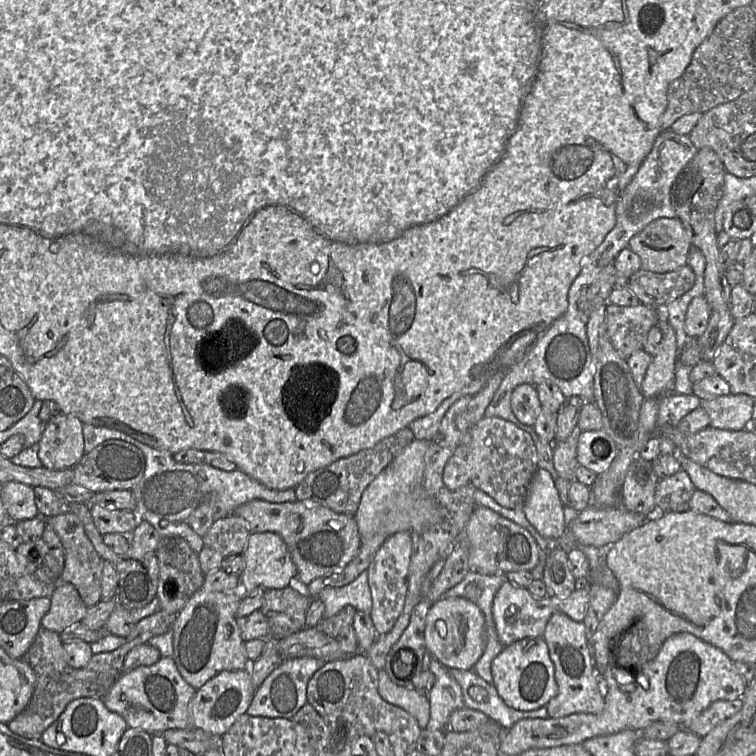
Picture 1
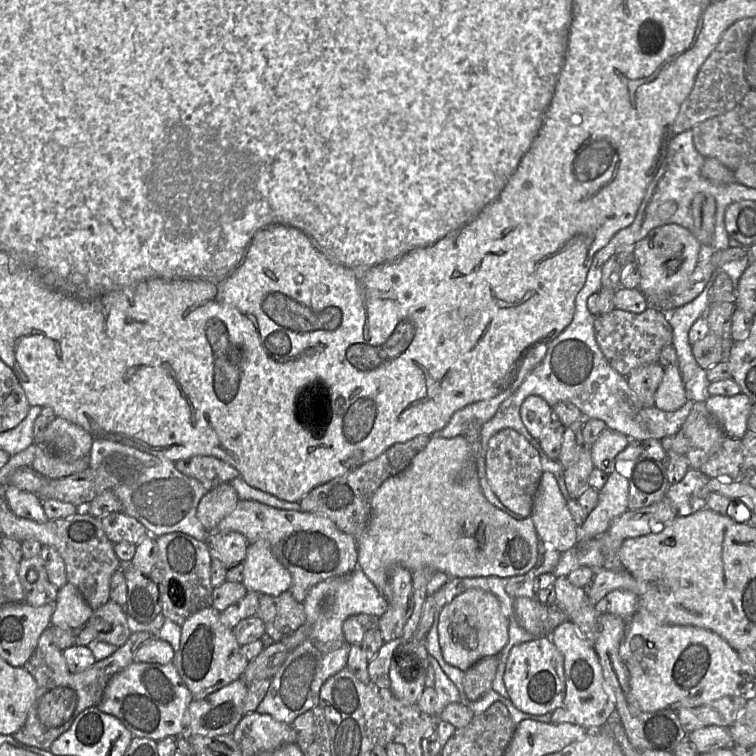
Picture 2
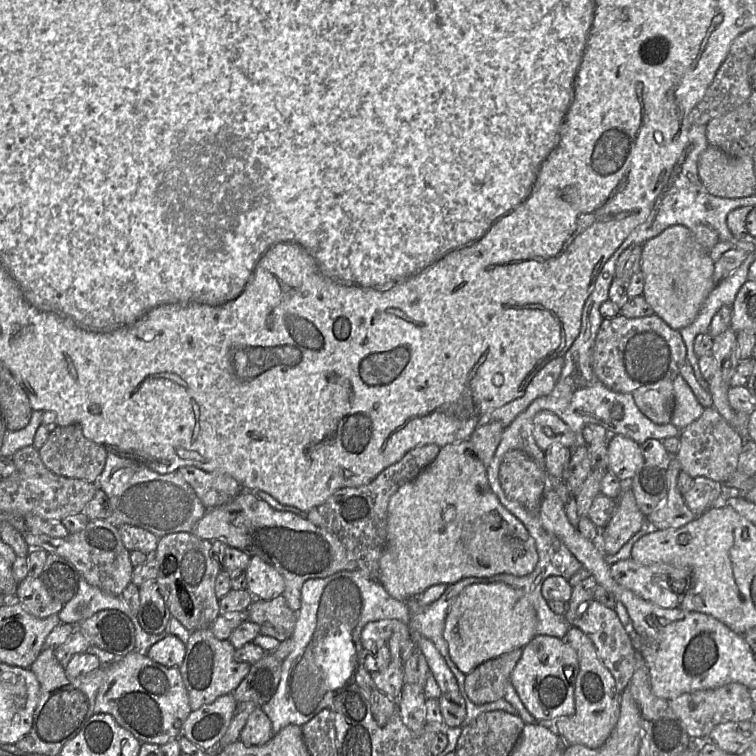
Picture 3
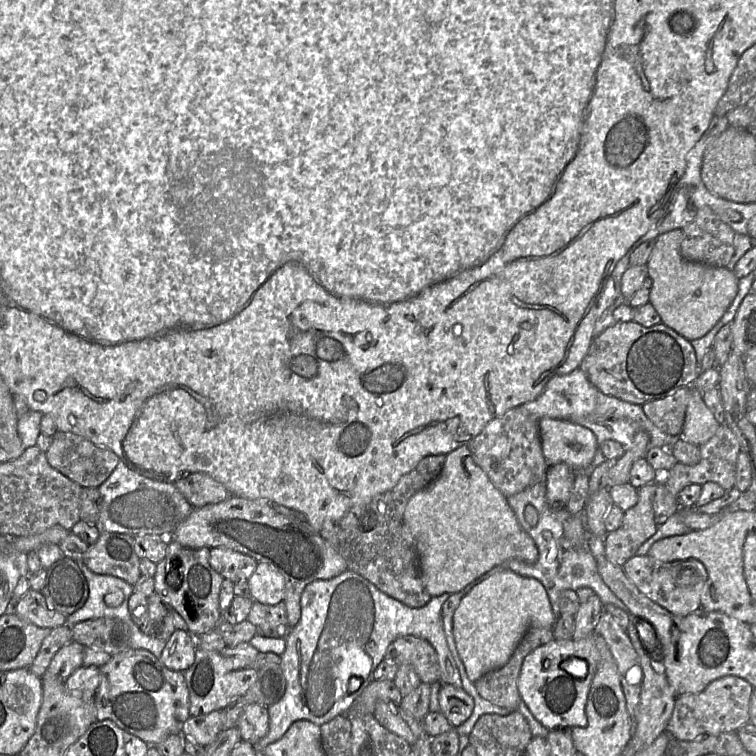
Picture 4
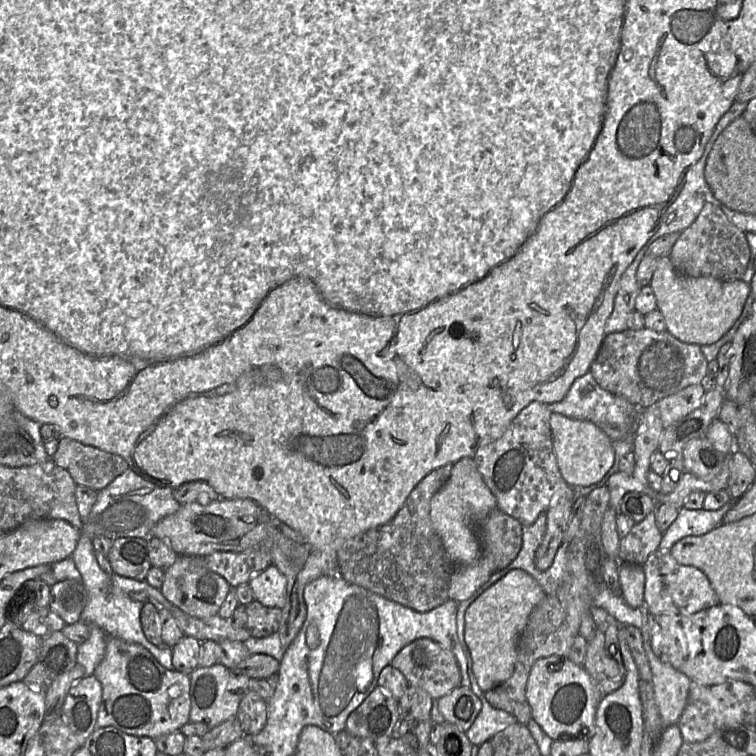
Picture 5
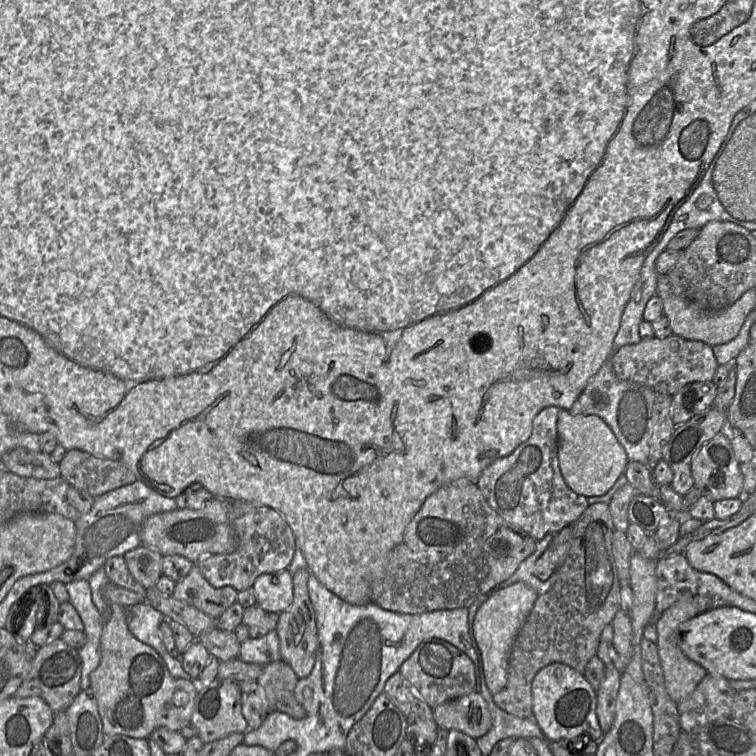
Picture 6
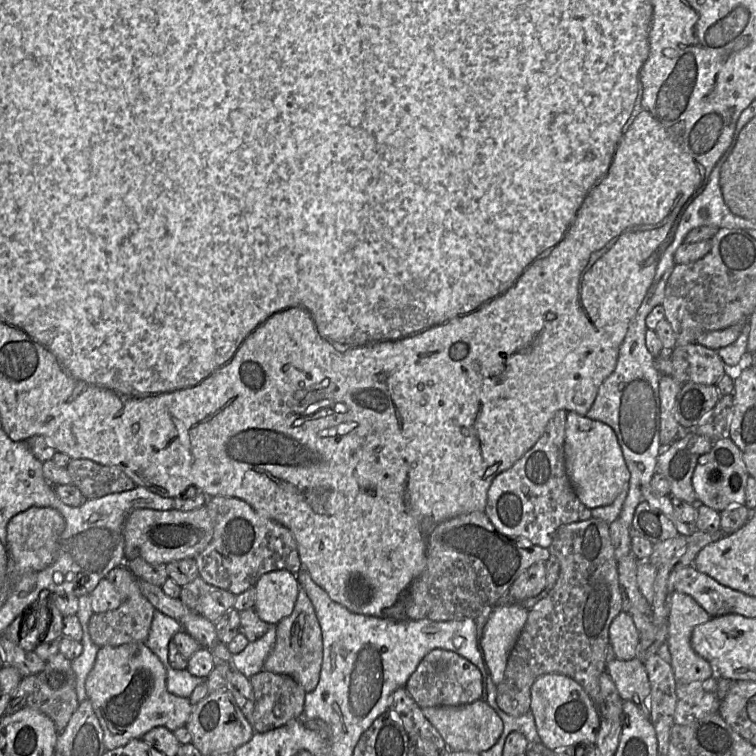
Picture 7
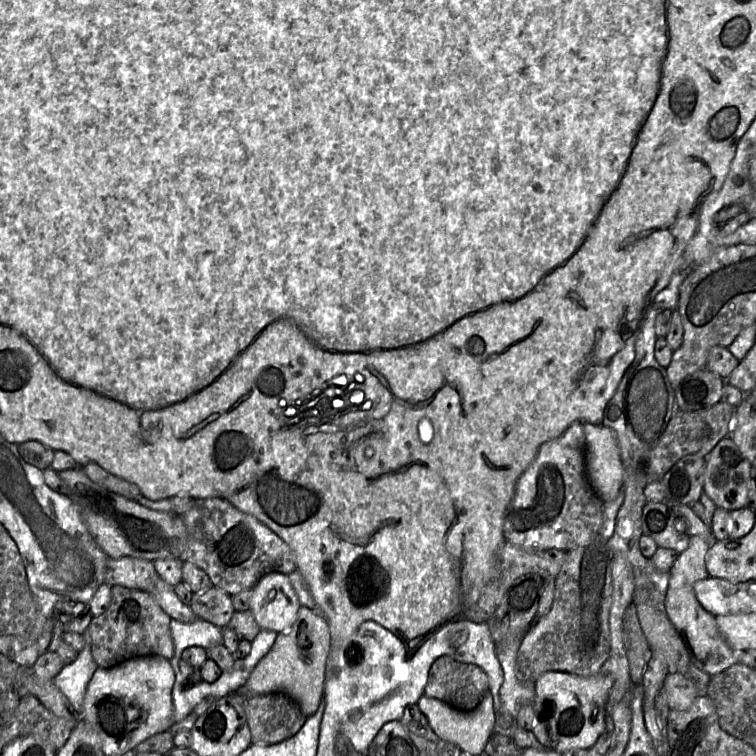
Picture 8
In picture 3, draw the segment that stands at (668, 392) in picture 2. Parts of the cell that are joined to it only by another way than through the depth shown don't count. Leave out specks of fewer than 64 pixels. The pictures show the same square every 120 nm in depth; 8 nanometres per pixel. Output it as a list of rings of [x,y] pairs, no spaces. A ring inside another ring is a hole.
[[[681,375],[673,379],[672,385],[675,405],[671,423],[682,430],[702,415],[704,407],[698,402],[692,389]]]

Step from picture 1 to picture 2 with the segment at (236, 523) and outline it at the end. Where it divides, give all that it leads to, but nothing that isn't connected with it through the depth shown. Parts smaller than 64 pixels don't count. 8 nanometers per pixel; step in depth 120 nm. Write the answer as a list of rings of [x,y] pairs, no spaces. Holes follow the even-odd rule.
[[[209,532],[206,544],[212,558],[220,560],[227,569],[244,561],[249,541],[239,532]]]

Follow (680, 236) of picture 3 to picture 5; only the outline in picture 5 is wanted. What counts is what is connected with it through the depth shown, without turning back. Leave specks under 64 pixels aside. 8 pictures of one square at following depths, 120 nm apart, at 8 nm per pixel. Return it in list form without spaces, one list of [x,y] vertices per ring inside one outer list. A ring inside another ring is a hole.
[[[669,256],[656,257],[657,265],[650,281],[657,309],[662,313],[667,331],[684,343],[706,345],[718,341],[741,316],[745,302],[751,294],[750,283],[744,280],[722,281],[713,277],[690,277],[679,273]]]

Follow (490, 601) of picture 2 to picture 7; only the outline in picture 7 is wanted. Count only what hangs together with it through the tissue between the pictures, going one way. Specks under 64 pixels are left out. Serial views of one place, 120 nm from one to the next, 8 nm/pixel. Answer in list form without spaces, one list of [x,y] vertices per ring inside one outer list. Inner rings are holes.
[[[508,603],[508,604],[495,605],[492,608],[488,621],[483,629],[482,636],[478,640],[479,649],[482,653],[483,660],[487,666],[491,679],[494,685],[496,686],[496,691],[497,691],[497,686],[503,680],[508,658],[510,656],[510,653],[513,647],[517,642],[517,639],[521,631],[523,630],[523,627],[525,626],[525,623],[527,622],[528,614],[529,614],[529,610],[520,603]]]

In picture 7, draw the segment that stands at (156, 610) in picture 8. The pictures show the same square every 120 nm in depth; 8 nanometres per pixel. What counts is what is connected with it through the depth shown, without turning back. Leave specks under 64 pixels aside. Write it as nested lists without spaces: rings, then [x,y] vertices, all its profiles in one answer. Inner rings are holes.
[[[123,563],[112,569],[106,579],[115,587],[122,598],[121,605],[102,613],[93,613],[89,619],[88,629],[92,641],[100,648],[103,646],[120,646],[132,642],[144,643],[149,635],[155,608],[143,596],[137,579]]]

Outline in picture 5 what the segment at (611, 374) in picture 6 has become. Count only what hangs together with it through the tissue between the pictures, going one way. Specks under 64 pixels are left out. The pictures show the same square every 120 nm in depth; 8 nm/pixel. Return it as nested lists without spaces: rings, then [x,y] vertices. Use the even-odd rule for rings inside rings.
[[[590,372],[577,378],[563,400],[549,404],[552,413],[587,420],[600,427],[613,440],[632,440],[639,424],[640,410],[626,398],[613,394],[596,382]]]

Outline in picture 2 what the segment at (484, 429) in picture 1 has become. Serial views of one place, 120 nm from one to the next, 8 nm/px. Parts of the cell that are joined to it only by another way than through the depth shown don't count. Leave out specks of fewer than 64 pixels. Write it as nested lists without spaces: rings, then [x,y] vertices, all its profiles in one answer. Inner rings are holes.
[[[514,429],[499,431],[488,442],[485,468],[488,483],[501,503],[523,519],[530,518],[543,474],[540,455],[531,443]]]

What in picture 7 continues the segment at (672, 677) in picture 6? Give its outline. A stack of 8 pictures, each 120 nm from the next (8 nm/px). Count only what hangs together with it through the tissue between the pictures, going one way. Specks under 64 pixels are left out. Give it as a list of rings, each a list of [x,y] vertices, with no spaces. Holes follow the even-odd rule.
[[[672,592],[666,643],[671,656],[670,665],[677,683],[704,681],[716,675],[710,663],[698,655],[691,646],[691,635],[694,628],[706,623],[710,618],[711,616],[690,595]]]

